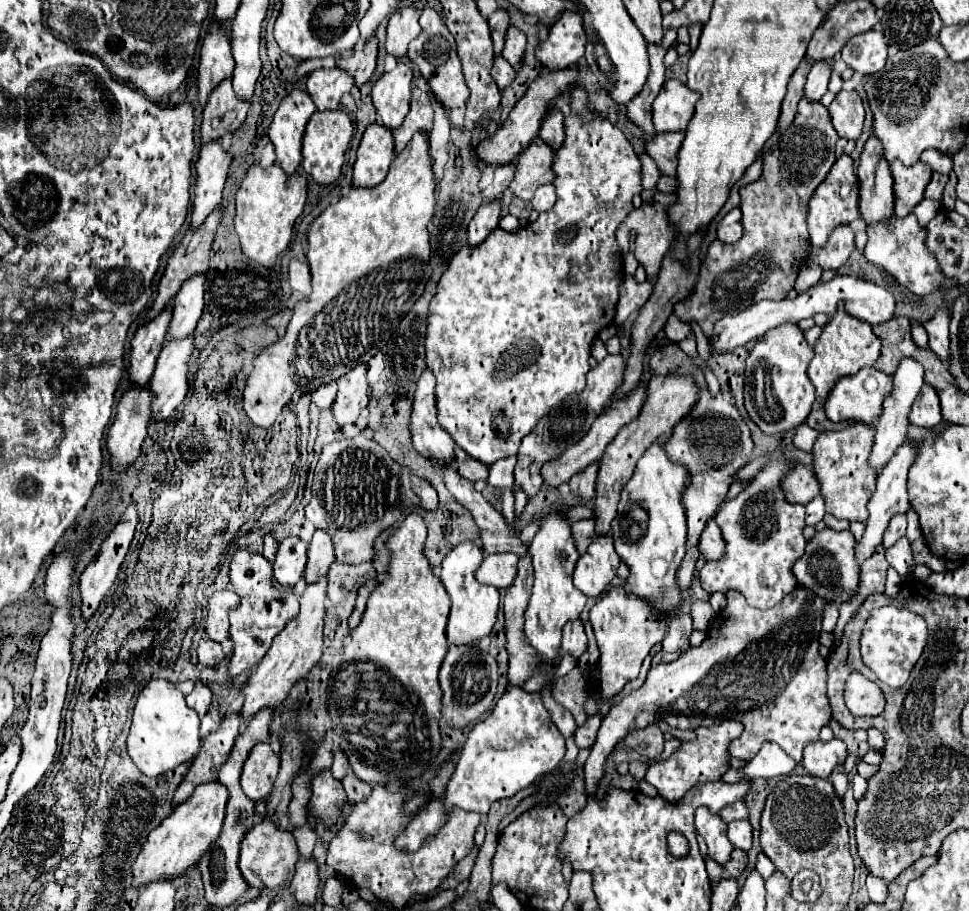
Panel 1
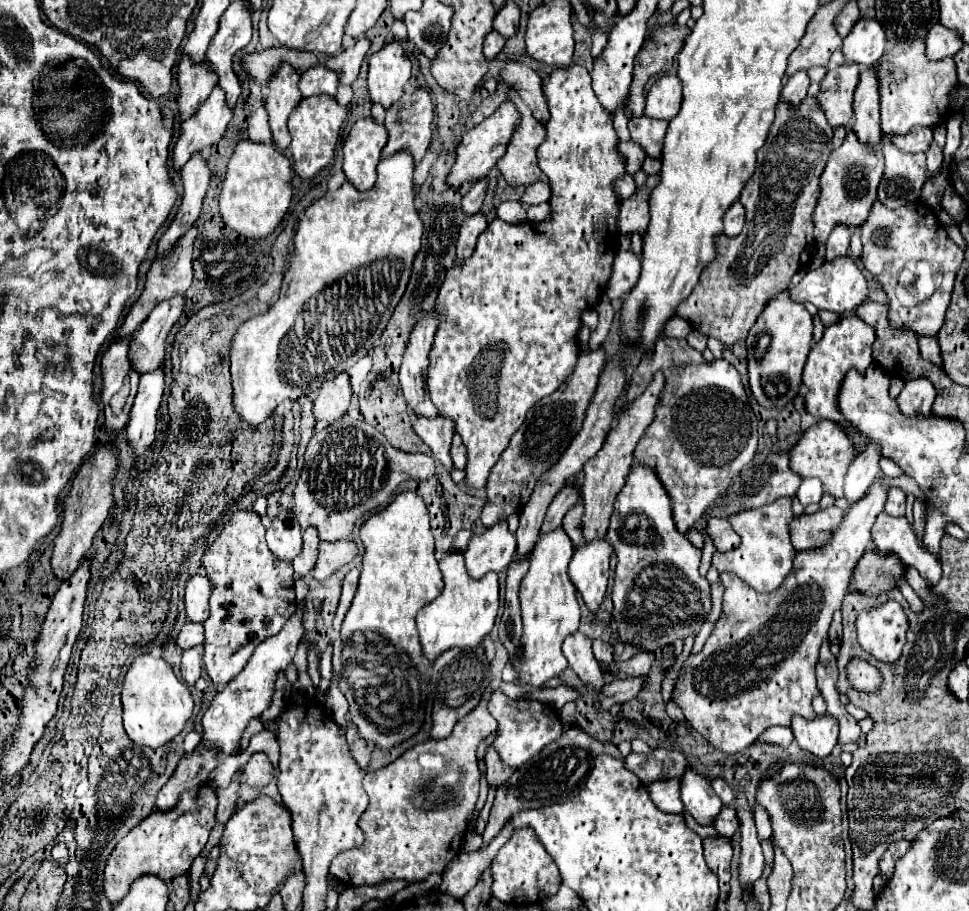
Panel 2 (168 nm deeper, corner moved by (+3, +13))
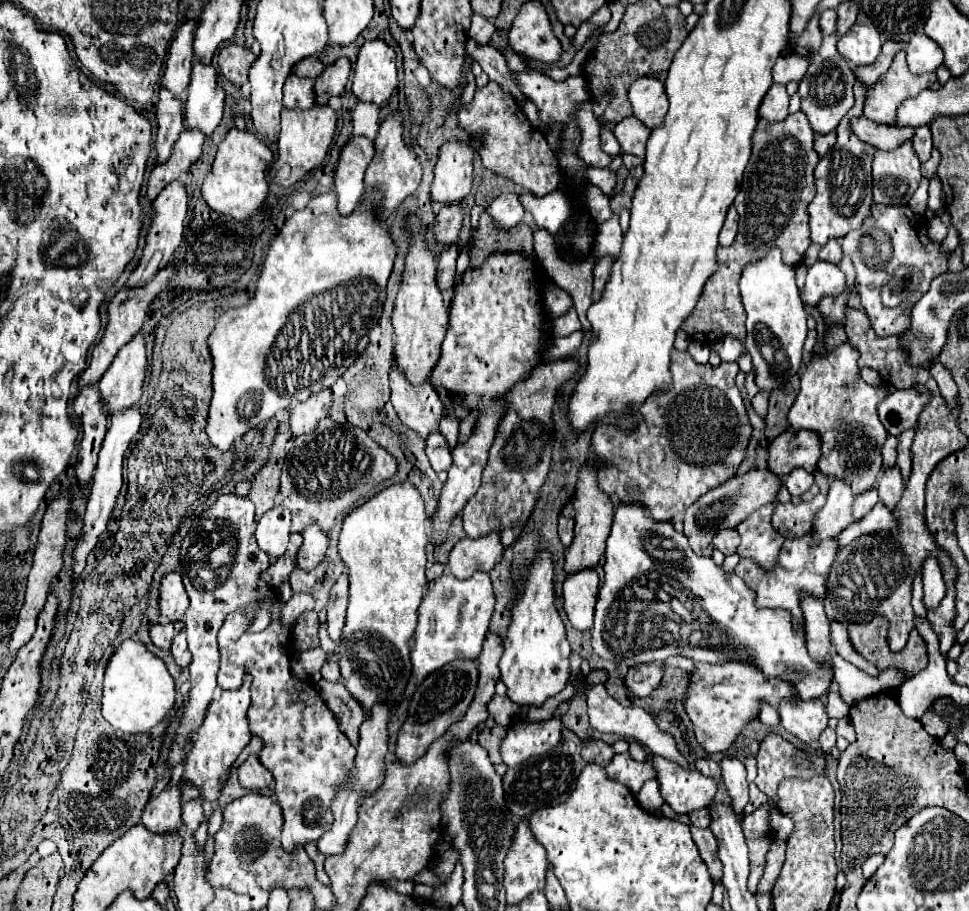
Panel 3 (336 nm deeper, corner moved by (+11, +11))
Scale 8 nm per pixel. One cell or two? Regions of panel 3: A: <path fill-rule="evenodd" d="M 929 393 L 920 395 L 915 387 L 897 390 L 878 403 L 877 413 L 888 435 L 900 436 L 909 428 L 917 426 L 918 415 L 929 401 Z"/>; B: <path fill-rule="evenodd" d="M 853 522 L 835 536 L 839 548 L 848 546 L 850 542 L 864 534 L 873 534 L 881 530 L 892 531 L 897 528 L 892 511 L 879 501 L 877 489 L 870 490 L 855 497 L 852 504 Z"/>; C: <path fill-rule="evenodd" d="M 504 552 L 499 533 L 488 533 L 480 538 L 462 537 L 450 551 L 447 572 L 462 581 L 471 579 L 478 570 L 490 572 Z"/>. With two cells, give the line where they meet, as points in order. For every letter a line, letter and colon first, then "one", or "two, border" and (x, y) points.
A: one
B: two, border (879, 501), (860, 519), (853, 521)
C: one

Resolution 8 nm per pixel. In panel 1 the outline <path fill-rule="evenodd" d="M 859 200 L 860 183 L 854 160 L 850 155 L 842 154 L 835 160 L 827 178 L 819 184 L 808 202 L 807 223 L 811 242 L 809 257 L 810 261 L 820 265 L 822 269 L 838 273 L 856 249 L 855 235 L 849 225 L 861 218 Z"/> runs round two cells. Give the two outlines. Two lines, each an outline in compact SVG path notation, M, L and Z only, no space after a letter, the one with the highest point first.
M842 154L835 160L827 178L819 184L812 193L808 202L808 232L811 246L820 247L827 244L831 232L843 225L851 225L853 221L861 218L859 210L860 183L856 175L856 166L850 155Z
M849 225L835 228L827 241L827 244L820 247L811 246L809 257L820 265L822 269L830 269L838 273L843 267L852 251L856 249L855 235Z

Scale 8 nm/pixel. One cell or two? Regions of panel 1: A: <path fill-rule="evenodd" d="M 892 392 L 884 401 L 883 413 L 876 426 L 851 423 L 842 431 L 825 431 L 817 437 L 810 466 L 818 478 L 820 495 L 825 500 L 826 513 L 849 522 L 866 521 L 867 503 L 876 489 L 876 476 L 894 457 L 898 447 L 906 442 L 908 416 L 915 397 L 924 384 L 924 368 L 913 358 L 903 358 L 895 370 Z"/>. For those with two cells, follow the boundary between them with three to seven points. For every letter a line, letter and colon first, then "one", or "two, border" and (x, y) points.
A: two, border (874, 427), (874, 436), (867, 462), (877, 474)

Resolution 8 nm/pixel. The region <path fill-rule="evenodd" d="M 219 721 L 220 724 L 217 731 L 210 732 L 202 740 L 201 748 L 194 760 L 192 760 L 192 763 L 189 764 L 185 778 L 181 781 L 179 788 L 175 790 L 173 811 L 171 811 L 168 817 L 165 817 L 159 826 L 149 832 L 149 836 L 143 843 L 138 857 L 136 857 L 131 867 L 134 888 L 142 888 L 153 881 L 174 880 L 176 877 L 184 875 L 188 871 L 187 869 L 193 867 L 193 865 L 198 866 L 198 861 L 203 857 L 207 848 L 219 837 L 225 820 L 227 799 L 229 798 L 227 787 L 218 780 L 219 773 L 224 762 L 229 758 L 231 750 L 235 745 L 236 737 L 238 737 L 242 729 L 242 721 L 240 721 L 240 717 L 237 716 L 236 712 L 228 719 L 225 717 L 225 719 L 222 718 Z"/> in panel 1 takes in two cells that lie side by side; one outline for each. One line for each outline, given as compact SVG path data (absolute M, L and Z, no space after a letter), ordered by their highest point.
M236 712L228 719L225 717L219 721L217 731L204 737L201 748L189 764L185 778L175 790L173 806L187 801L199 785L218 781L220 770L229 758L242 729L242 721Z
M218 780L199 785L187 801L174 806L169 816L149 832L131 867L134 888L142 888L153 881L174 880L193 865L198 866L207 848L221 833L228 798L227 787Z

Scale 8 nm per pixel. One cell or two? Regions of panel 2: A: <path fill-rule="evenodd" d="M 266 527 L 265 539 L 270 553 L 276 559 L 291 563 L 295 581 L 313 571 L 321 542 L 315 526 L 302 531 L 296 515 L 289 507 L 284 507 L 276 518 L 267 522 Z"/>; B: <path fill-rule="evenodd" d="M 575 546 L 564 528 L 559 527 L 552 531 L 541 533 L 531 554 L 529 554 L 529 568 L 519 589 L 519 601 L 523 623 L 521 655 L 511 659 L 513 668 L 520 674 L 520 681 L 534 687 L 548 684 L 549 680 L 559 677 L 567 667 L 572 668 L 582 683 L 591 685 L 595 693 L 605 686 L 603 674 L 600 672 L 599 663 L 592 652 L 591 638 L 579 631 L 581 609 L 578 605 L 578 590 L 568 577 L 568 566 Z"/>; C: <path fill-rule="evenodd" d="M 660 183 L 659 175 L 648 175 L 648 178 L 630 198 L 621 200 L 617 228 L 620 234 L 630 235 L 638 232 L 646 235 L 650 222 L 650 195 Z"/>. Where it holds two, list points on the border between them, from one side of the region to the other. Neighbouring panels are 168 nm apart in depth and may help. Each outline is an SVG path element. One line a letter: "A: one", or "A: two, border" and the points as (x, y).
A: two, border (303, 531), (301, 550), (291, 563)
B: two, border (578, 631), (572, 632), (561, 643), (562, 653), (569, 666)
C: one

